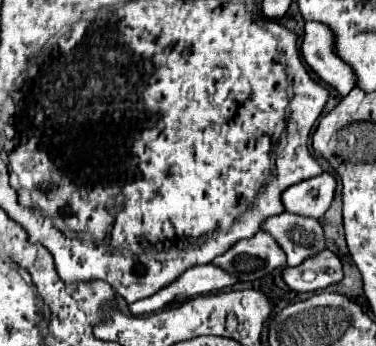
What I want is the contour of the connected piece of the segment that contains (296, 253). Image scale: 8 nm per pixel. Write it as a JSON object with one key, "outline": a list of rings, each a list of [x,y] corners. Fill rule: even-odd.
{"outline":[[[283,212],[269,218],[263,224],[263,230],[277,238],[287,254],[287,266],[299,266],[307,258],[313,258],[327,248],[323,226],[315,218]]]}

